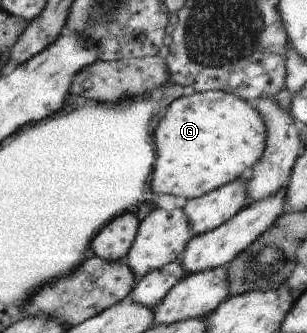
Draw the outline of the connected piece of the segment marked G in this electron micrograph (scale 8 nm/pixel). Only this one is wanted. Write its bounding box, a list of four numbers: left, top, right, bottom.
[153,91,266,199]

